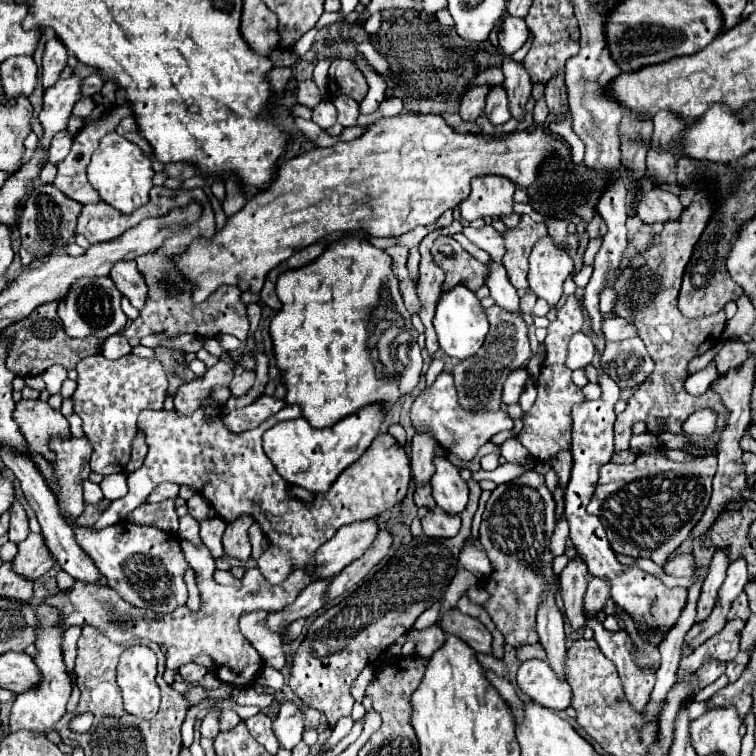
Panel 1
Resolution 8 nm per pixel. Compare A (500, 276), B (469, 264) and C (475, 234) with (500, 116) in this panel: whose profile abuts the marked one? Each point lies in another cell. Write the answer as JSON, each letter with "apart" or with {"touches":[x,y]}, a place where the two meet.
{"A":"apart","B":"apart","C":"apart"}

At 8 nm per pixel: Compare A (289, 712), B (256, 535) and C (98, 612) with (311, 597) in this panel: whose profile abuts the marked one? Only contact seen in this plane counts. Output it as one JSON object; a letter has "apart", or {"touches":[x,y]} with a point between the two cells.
{"A":"apart","B":"apart","C":{"touches":[295,599]}}

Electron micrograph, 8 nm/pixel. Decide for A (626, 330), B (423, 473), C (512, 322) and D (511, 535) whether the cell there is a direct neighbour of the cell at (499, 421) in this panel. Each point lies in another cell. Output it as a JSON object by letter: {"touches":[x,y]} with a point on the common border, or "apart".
{"A":"apart","B":{"touches":[432,435]},"C":{"touches":[461,406]},"D":"apart"}

